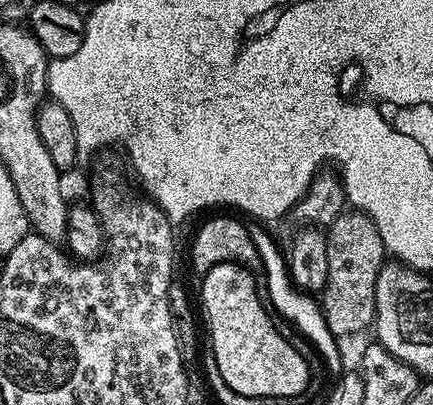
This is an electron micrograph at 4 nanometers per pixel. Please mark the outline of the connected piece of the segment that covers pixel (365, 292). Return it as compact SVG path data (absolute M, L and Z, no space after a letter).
M357 209L343 210L325 232L328 245L328 285L320 292L322 315L335 337L358 335L370 331L376 313L376 277L387 262L388 252L380 237L380 229Z

